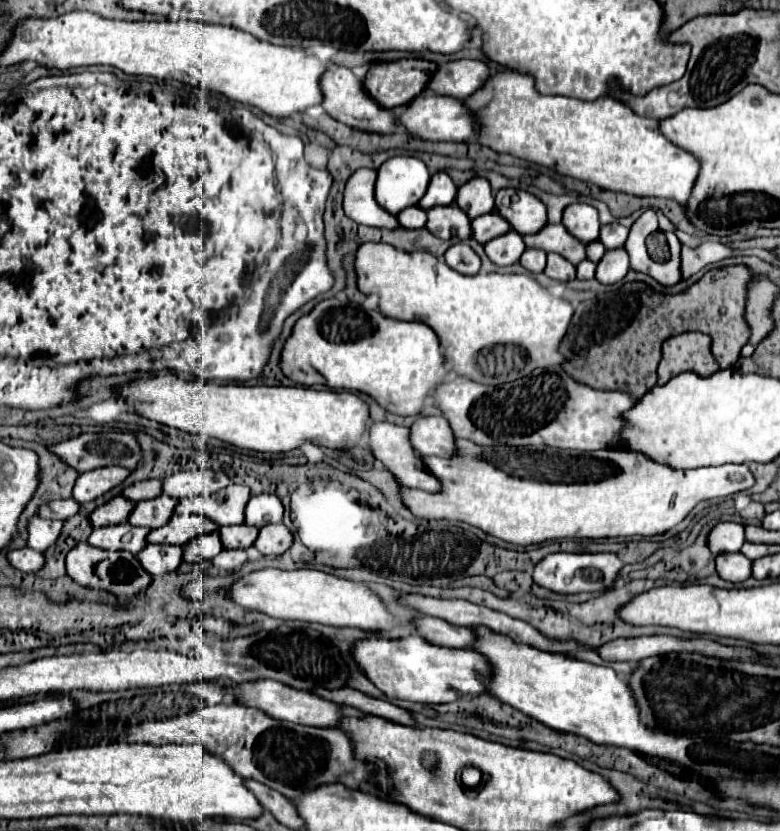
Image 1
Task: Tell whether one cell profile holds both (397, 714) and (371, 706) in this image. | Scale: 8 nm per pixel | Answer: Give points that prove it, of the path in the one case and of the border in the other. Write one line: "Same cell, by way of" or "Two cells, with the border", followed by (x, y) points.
Same cell, by way of (384, 711)

